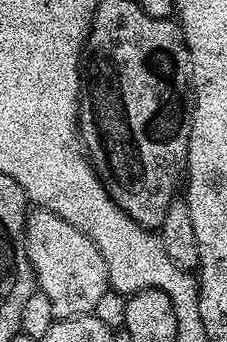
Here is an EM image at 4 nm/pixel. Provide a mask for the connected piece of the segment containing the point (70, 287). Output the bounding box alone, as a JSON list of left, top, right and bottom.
[25,208,110,318]

